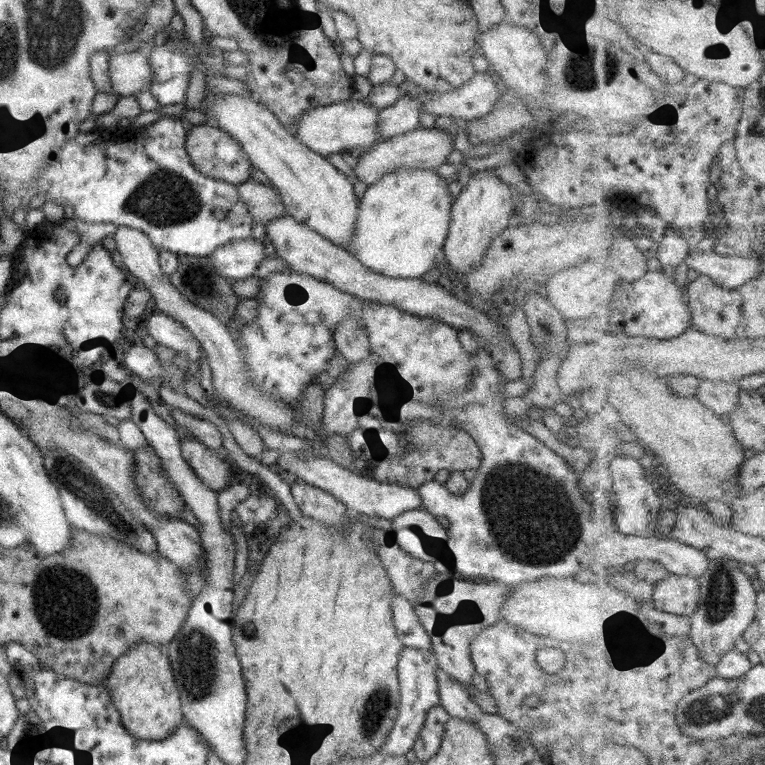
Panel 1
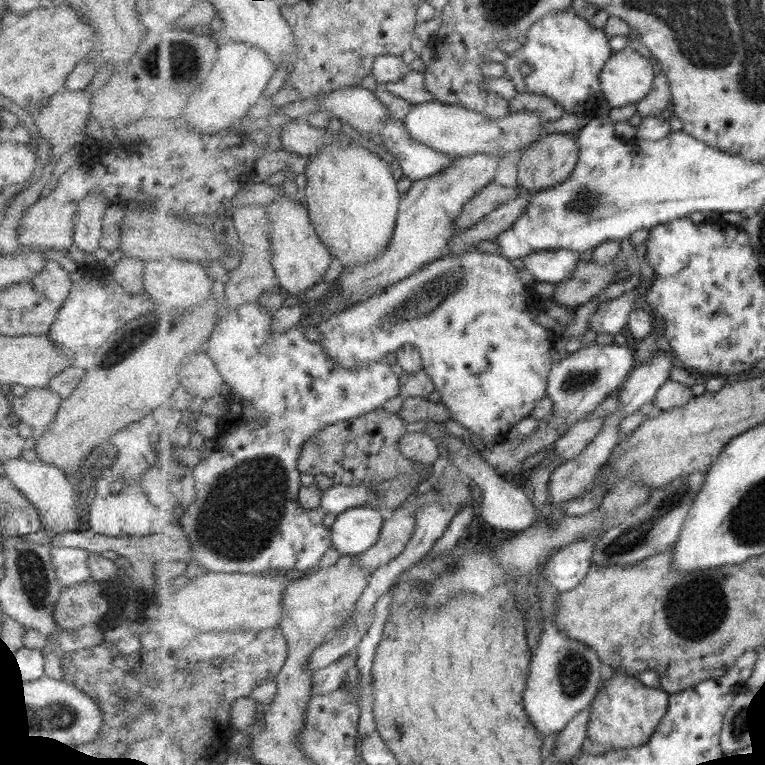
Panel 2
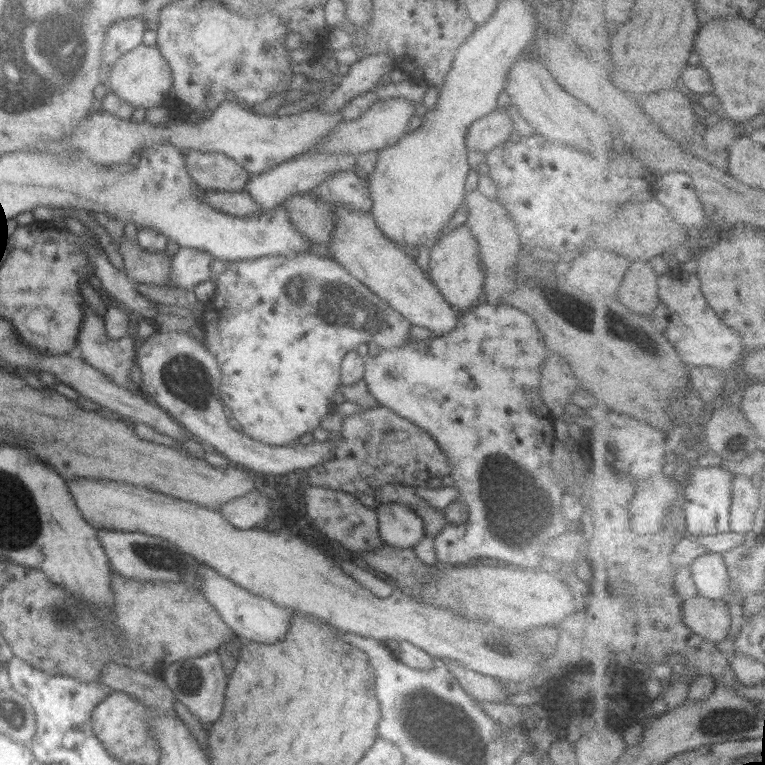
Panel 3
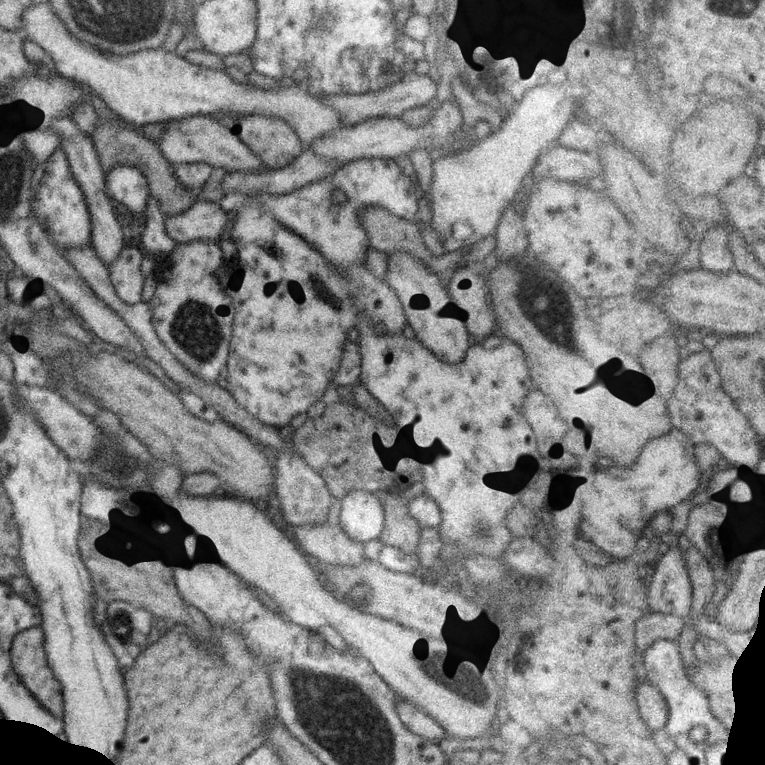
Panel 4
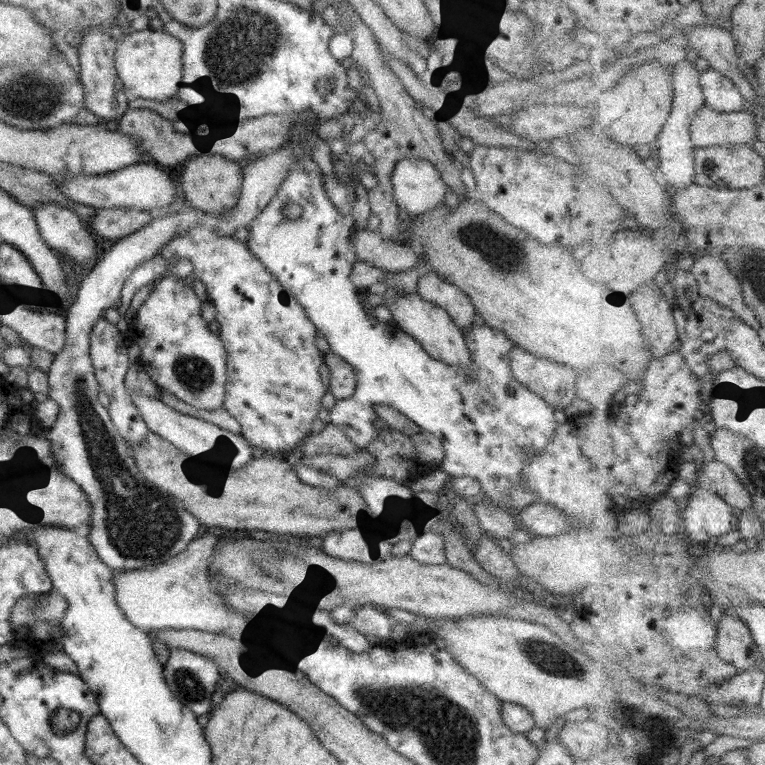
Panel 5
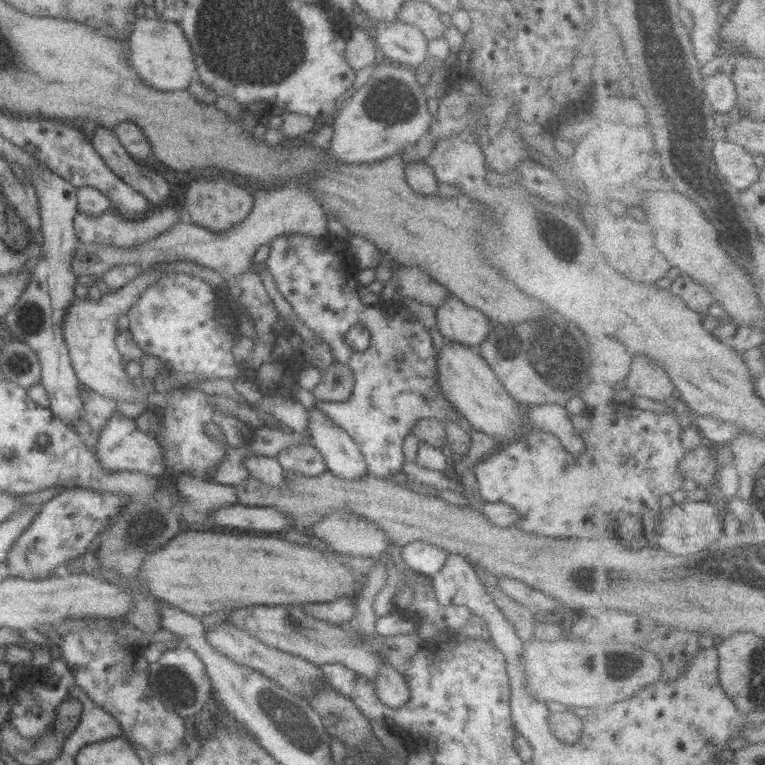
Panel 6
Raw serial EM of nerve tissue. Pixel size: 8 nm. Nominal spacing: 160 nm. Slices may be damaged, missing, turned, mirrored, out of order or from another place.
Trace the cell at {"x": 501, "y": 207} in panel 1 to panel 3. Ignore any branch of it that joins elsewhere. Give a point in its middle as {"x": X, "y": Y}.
{"x": 455, "y": 265}

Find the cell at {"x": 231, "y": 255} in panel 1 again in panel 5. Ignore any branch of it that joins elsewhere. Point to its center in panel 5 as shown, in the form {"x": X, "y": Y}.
{"x": 142, "y": 276}

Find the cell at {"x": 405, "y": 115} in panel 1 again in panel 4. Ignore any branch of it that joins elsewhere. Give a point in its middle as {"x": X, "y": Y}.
{"x": 306, "y": 168}

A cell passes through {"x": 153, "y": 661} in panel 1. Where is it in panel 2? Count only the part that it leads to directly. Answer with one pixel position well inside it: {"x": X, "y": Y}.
{"x": 625, "y": 712}

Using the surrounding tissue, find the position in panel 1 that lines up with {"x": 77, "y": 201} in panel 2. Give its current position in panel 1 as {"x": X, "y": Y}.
{"x": 687, "y": 201}

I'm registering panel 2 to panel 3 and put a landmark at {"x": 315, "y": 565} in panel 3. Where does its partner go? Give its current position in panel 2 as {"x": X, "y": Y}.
{"x": 449, "y": 565}

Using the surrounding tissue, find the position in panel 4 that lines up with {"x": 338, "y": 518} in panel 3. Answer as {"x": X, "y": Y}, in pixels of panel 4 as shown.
{"x": 306, "y": 503}

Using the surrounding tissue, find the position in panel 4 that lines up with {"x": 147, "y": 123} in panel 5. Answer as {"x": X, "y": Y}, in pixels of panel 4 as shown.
{"x": 218, "y": 73}

